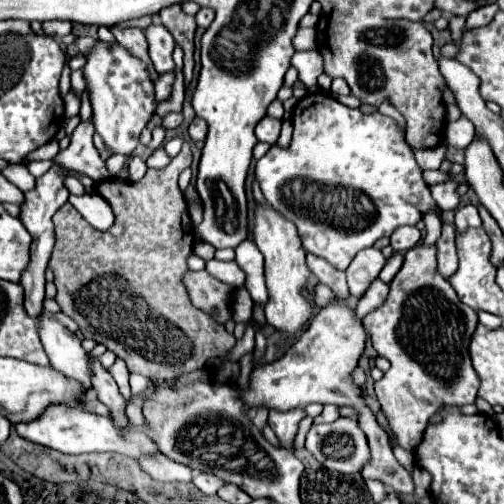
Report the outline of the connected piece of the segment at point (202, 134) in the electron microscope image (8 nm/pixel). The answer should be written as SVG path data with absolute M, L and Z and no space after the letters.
M195 117L193 123L189 125L189 137L191 137L195 143L205 141L205 137L207 137L207 123L205 123L203 119Z

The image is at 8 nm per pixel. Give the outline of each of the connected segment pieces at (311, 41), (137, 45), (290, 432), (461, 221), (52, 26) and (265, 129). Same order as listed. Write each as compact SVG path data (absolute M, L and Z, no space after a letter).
M299 27L295 37L293 37L293 45L295 45L297 51L313 51L313 49L317 49L317 45L315 45L315 29Z
M111 27L111 31L113 31L113 35L115 35L117 43L119 43L123 49L127 49L133 57L141 59L141 61L147 65L149 77L151 77L151 81L155 83L159 75L157 75L157 71L153 69L153 63L151 63L151 59L149 59L145 33L143 33L141 29L115 29L115 27Z
M303 409L285 411L285 413L279 413L279 411L269 413L269 427L275 431L283 449L293 451L293 437L297 435L297 425L303 417L305 417Z
M465 205L455 211L455 225L459 233L465 233L471 227L481 227L481 217L475 205Z
M49 21L49 23L43 23L43 29L45 29L45 33L61 39L61 37L71 33L73 23L69 23L69 21Z
M271 117L261 119L261 123L257 123L257 127L255 127L255 135L257 135L259 141L265 141L265 143L273 145L281 135L281 121L271 119Z

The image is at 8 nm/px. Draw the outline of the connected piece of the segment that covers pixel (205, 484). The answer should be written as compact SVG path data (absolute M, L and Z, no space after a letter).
M197 473L197 475L193 477L193 483L195 483L195 487L197 487L201 493L207 493L207 495L215 495L215 493L225 485L225 481L217 479L217 477L211 475L211 473Z

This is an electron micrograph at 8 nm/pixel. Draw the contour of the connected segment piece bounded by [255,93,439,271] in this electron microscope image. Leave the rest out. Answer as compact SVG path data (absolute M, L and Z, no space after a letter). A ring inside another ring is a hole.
M309 93L295 105L291 145L287 149L273 145L257 161L255 175L265 199L297 225L303 247L309 253L327 259L339 271L345 271L353 257L361 249L371 247L377 239L389 237L401 225L417 225L429 209L439 209L429 185L421 177L405 131L397 121L387 115L361 113L359 109L345 107L325 93ZM293 193L299 195L297 201Z

